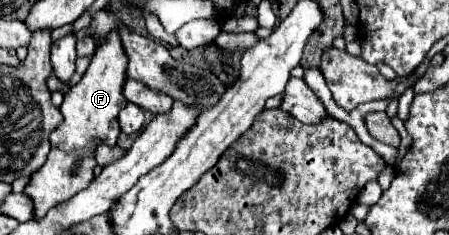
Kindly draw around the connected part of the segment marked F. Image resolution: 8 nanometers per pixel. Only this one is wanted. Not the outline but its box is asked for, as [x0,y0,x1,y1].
[25,29,129,215]

